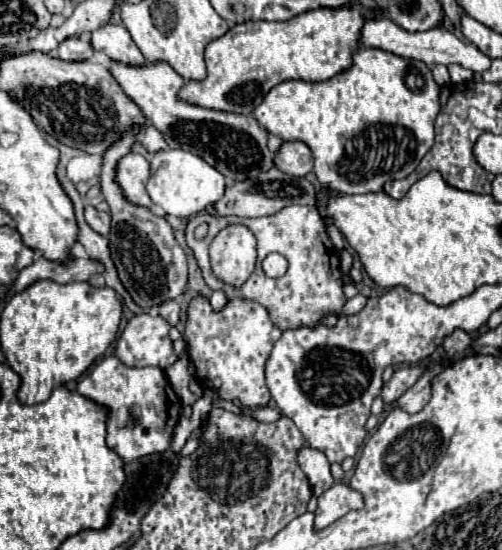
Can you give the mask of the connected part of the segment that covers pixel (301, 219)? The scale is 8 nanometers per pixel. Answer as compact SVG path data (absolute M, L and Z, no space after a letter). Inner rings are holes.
M291 204L287 208L281 208L275 216L261 216L261 218L239 218L239 216L211 216L211 214L199 214L193 216L187 222L185 228L185 238L187 238L187 246L193 250L195 260L201 268L201 274L207 282L207 286L211 290L223 290L227 300L235 300L235 298L243 298L243 300L253 300L261 306L267 308L271 322L279 328L279 330L287 330L287 328L299 328L299 326L313 326L317 324L323 316L327 314L335 314L339 316L347 298L343 294L343 274L339 268L339 254L333 248L327 230L325 230L325 222L319 216L315 206L299 206L299 204ZM207 222L209 224L209 234L203 240L197 240L193 236L193 230L201 224ZM227 224L245 224L251 228L251 232L255 234L255 238L259 240L257 246L257 268L251 274L251 278L237 290L233 286L223 284L221 280L215 278L215 274L211 272L209 266L209 254L207 248L211 244L211 240L215 238L217 230L221 230ZM269 252L279 252L287 258L289 262L289 272L285 272L283 278L267 278L265 272L261 270L261 262Z

